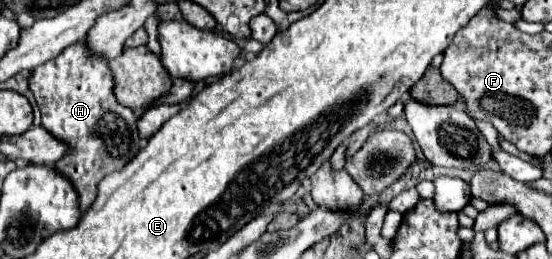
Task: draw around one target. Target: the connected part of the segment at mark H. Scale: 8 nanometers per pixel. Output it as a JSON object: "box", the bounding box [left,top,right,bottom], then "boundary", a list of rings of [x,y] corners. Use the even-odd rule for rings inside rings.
{"box":[28,41,140,211],"boundary":[[[84,41],[66,47],[56,59],[36,67],[28,83],[42,113],[42,127],[74,147],[54,167],[74,183],[80,197],[80,211],[86,211],[96,199],[98,183],[108,173],[122,169],[140,151],[136,115],[116,101],[108,59],[94,55]]]}

